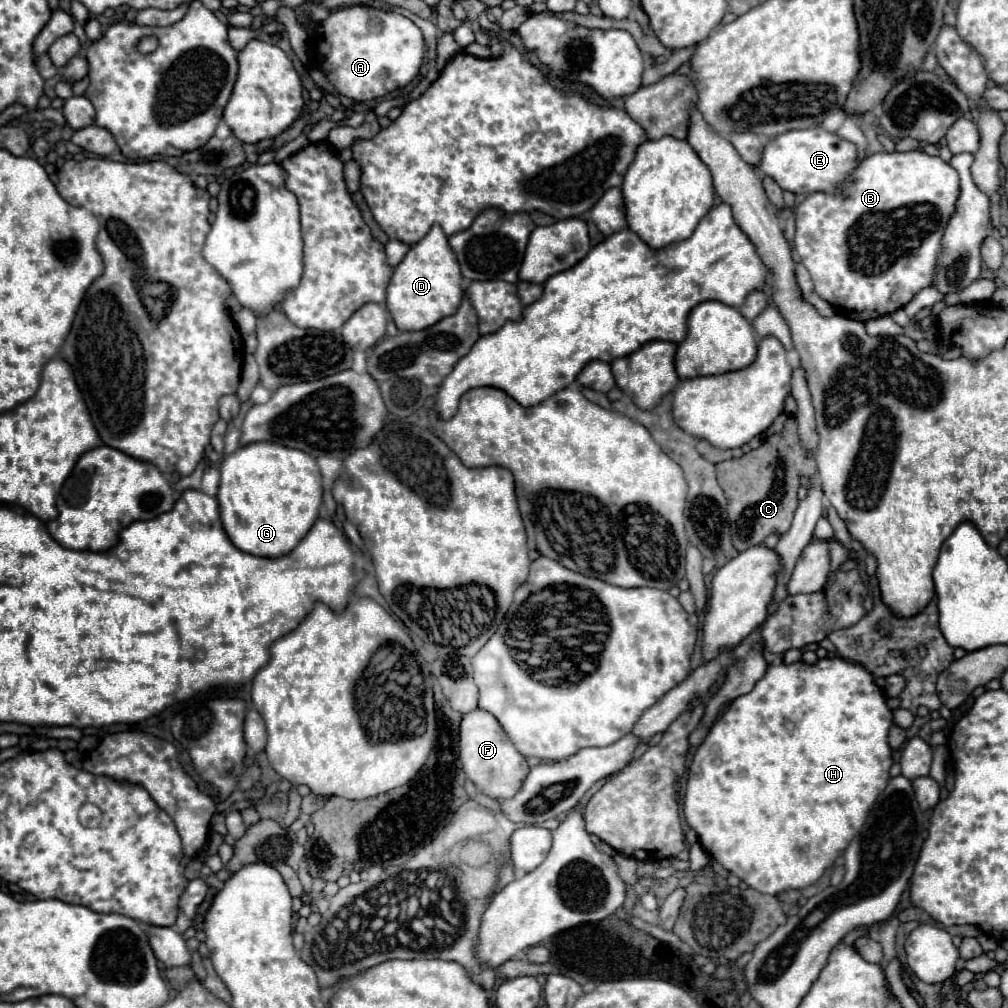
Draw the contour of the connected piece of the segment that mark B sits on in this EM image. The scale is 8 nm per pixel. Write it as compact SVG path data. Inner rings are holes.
M909 151L909 153L875 153L865 157L863 161L859 161L859 165L853 169L853 173L843 181L843 185L835 191L835 193L811 193L807 195L795 209L795 221L797 221L797 231L795 231L795 249L801 257L801 263L807 267L807 271L811 273L813 285L815 285L815 293L829 301L835 311L839 313L865 313L865 311L875 311L875 315L887 315L891 311L901 309L903 305L907 305L913 295L925 287L931 285L933 279L933 269L935 269L935 261L941 249L941 237L945 231L945 225L955 209L955 201L959 197L959 175L957 171L949 165L943 163L939 157L931 157L927 153L921 151Z

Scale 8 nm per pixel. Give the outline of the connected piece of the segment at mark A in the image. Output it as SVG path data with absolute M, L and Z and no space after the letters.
M365 5L331 11L325 21L317 23L313 45L317 45L315 55L323 75L337 87L339 95L355 101L379 99L409 85L419 75L425 57L421 29L411 19Z

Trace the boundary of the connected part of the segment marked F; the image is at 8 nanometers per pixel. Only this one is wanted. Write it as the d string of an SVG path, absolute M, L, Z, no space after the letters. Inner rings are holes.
M475 709L467 715L463 715L459 735L461 735L459 757L463 763L465 775L485 795L489 795L493 799L513 797L519 791L521 781L525 779L529 765L527 765L525 755L519 755L519 751L515 751L515 745L511 743L511 739L507 739L507 733L503 731L503 727L499 727L499 721L489 711Z

